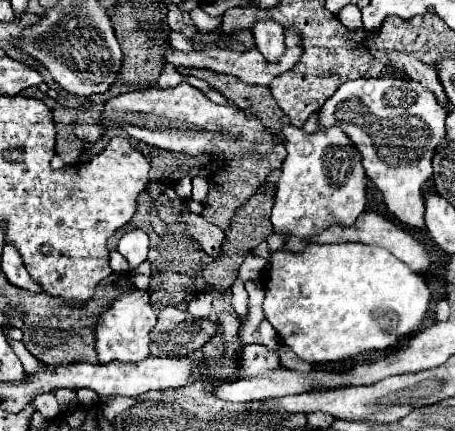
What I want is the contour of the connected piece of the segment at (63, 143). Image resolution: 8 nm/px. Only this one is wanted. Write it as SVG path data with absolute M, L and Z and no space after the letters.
M58 122L58 134L56 134L56 156L64 160L66 166L76 164L78 156L82 154L82 142L74 134L74 128L70 124Z

